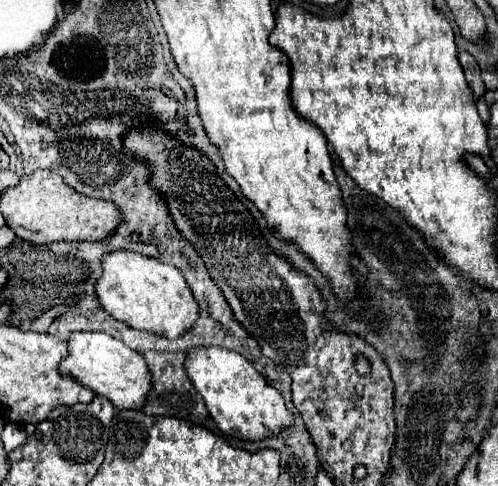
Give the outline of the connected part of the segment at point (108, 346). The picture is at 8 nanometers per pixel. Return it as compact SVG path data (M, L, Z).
M73 332L67 344L69 354L59 364L63 376L71 376L81 386L109 398L115 408L141 408L141 404L145 404L145 396L151 388L151 374L139 352L133 352L129 346L121 344L121 340L105 332Z

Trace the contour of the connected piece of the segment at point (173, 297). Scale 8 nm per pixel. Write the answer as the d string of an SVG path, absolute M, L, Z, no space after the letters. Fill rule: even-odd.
M117 250L101 258L101 268L103 274L95 284L95 296L107 314L129 324L131 328L177 338L197 320L199 306L185 284L181 270L175 266L137 252Z

